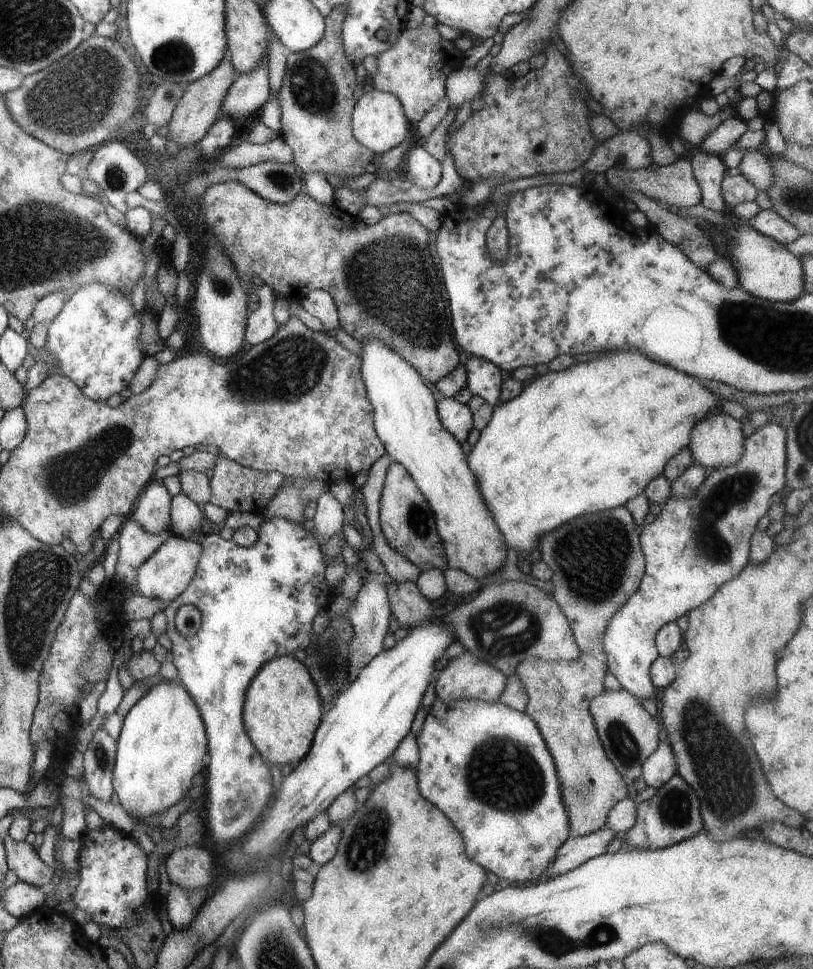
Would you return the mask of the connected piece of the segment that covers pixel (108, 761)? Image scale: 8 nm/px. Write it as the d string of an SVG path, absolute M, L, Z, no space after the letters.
M99 728L83 753L83 778L89 794L110 802L113 790L113 766L117 740Z

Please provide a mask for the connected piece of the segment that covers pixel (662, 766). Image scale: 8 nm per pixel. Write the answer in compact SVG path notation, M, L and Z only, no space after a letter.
M659 741L658 748L643 764L642 778L647 786L659 789L677 773L677 762L672 747L666 741Z

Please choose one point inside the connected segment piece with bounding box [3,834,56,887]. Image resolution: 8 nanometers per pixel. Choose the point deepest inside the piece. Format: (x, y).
(22, 857)

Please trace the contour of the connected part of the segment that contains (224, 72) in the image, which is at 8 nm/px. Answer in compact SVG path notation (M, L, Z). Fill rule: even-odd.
M227 52L211 73L184 86L183 96L174 107L170 122L167 124L169 126L168 138L174 140L179 147L191 147L202 140L210 127L218 120L217 116L222 101L237 77L238 74L231 61L231 54Z

